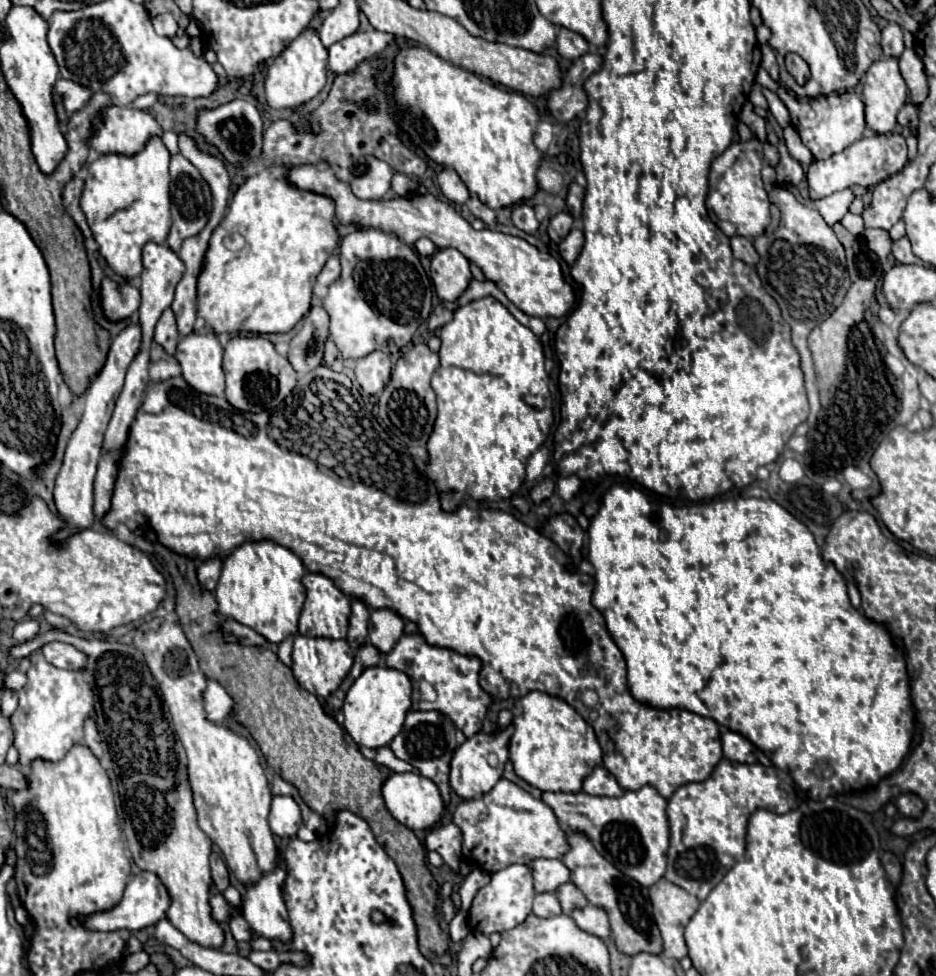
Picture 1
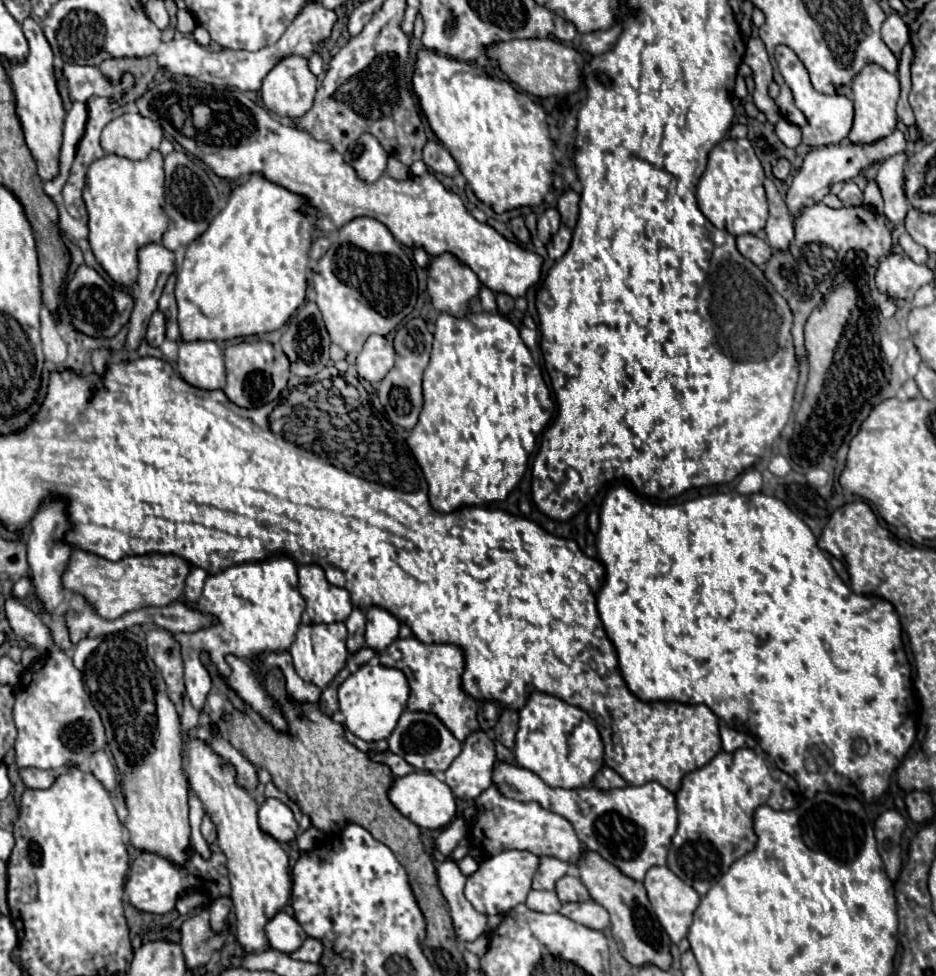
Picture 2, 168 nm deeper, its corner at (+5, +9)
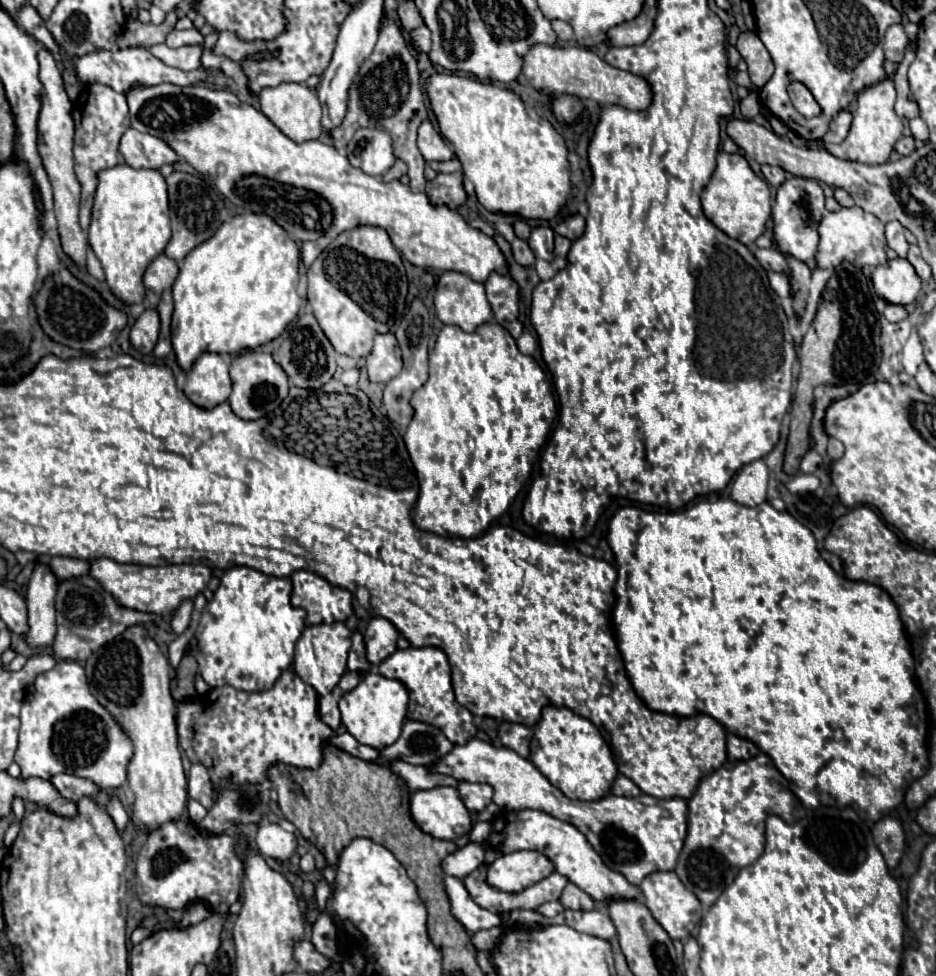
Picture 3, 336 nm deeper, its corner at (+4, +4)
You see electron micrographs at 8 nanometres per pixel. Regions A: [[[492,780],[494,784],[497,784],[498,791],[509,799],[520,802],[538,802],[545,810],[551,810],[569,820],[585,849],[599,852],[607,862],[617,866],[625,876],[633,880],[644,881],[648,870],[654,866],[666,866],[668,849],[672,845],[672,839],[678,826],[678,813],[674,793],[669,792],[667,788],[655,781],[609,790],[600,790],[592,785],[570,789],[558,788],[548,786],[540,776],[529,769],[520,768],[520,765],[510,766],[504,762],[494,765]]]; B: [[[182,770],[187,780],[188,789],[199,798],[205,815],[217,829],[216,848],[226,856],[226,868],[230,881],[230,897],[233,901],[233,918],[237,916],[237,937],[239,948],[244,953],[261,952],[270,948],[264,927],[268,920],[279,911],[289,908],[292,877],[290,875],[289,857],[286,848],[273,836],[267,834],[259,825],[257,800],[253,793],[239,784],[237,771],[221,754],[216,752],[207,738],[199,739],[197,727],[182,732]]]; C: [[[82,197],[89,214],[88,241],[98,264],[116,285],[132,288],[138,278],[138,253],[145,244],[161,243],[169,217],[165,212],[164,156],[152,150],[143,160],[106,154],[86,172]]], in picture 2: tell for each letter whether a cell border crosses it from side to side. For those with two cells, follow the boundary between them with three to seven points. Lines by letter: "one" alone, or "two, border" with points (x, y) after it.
A: one
B: one
C: one

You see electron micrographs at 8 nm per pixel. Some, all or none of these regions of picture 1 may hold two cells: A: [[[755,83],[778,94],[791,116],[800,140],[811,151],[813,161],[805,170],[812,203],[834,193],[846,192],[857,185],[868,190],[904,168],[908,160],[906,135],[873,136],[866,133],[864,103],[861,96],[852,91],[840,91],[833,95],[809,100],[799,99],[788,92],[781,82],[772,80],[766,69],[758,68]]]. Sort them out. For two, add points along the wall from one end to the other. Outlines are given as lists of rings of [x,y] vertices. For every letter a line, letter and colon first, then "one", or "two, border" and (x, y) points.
A: two, border (866, 134), (848, 144), (840, 152), (836, 152), (825, 159), (814, 159)

